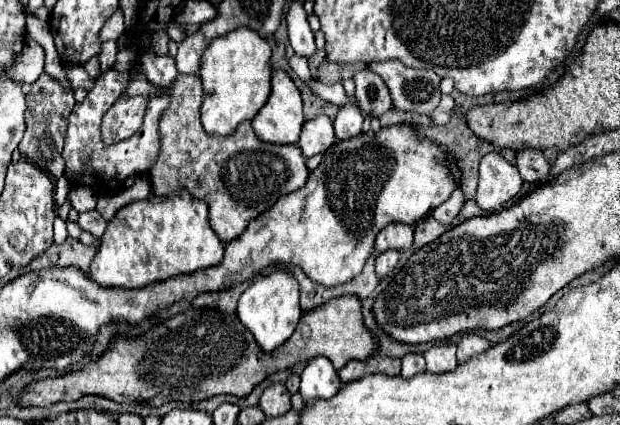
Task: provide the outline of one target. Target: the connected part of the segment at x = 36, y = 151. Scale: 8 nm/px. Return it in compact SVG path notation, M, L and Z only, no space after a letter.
M43 73L35 83L31 83L31 91L25 95L27 99L27 131L19 143L19 151L29 157L35 165L39 165L43 171L51 173L55 179L59 179L65 171L61 149L63 149L63 137L67 131L67 117L75 105L73 91L65 89L57 79Z

